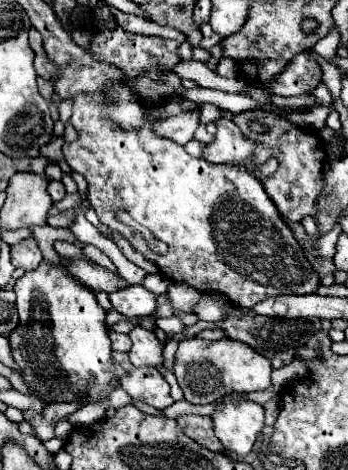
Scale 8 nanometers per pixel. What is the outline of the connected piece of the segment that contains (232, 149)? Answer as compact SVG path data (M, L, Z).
M219 118L215 120L217 134L211 144L203 148L203 158L213 164L235 164L235 166L253 166L251 154L255 150L255 144L241 136L239 128L227 120Z

